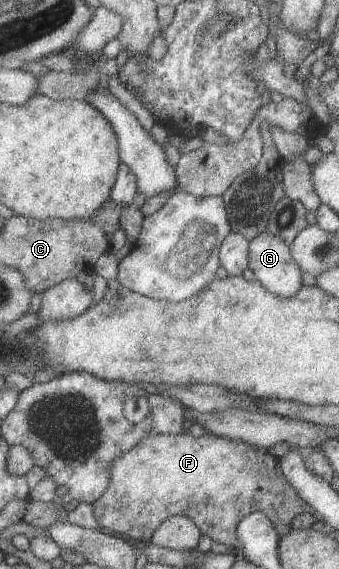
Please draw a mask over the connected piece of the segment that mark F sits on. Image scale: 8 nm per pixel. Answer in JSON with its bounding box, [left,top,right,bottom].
[91,432,295,552]

